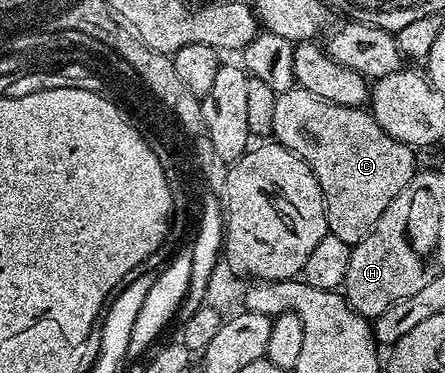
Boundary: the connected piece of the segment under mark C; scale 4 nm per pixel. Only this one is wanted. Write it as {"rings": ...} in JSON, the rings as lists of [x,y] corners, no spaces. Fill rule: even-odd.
{"rings":[[[293,88],[276,96],[272,134],[314,172],[322,188],[328,233],[351,247],[368,235],[390,200],[418,172],[417,151],[394,140],[367,109],[327,102],[308,90]]]}

